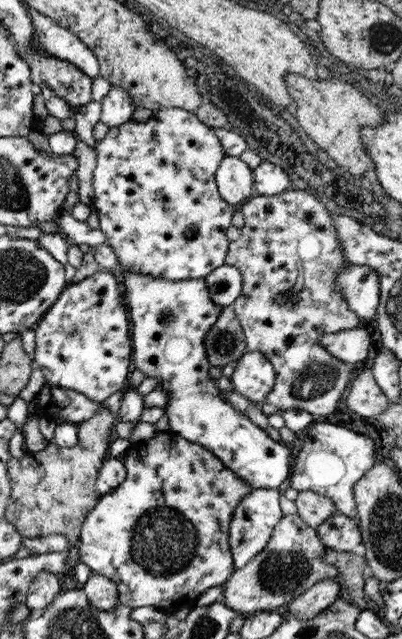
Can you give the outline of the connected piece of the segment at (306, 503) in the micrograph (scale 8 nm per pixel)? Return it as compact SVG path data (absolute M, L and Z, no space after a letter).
M312 491L298 492L294 505L297 515L311 528L315 528L324 519L336 513L332 500Z

